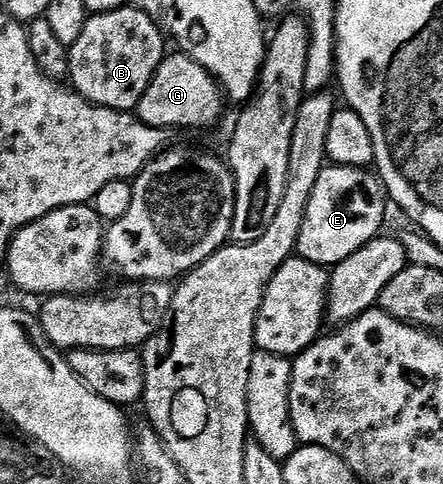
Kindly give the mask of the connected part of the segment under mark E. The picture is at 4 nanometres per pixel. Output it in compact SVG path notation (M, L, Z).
M339 165L325 166L318 177L318 185L314 185L314 193L310 193L310 205L306 205L306 217L302 221L302 233L298 233L295 254L325 269L337 267L342 261L346 261L346 257L358 253L362 245L366 245L381 234L383 227L380 226L384 223L384 203L386 204L384 184L371 170Z

